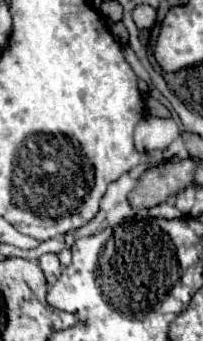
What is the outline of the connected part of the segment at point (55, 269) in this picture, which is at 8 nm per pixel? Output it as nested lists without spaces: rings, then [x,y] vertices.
[[[45,253],[45,255],[41,255],[39,265],[41,265],[41,269],[43,269],[45,277],[47,277],[47,283],[53,285],[53,283],[59,279],[59,275],[61,275],[61,265],[59,265],[57,255],[55,255],[55,253]]]

